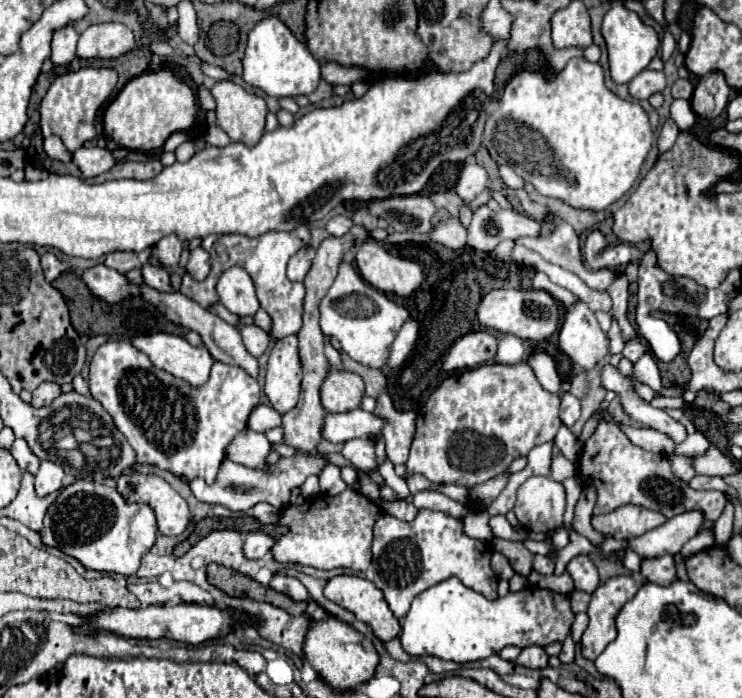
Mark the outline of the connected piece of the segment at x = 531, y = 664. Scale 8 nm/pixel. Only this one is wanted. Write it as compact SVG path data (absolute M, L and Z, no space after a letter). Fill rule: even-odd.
M528 646L528 648L522 648L516 662L526 666L526 668L546 668L548 666L548 654L540 646Z

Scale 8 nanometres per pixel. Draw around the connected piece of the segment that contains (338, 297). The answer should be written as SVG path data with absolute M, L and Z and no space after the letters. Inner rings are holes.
M342 262L338 268L338 276L330 286L326 298L320 304L320 326L326 336L334 336L342 344L342 352L346 352L352 360L382 370L390 358L392 342L408 320L408 310L396 302L392 302L384 292L376 290L348 262Z

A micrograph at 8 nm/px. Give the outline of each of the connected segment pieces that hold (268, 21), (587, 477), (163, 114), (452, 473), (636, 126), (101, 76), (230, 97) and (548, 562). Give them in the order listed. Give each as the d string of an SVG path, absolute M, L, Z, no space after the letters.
M268 14L248 32L242 78L250 86L260 88L268 96L274 96L274 98L282 98L282 96L296 98L300 94L308 96L318 88L320 62L312 56L308 46L300 42L276 14Z
M600 422L596 432L586 440L580 460L578 474L586 486L592 486L598 494L594 514L606 514L622 504L638 504L650 510L658 510L664 516L676 516L686 510L702 510L706 520L716 520L724 510L724 494L716 490L692 490L686 482L676 478L670 470L664 454L652 454L634 446L626 434L610 424Z
M170 70L144 72L130 80L124 90L104 110L104 130L121 148L144 153L160 150L170 134L192 126L196 98L190 86L180 82Z
M520 362L520 364L482 364L478 368L472 368L472 370L464 370L456 376L450 376L446 378L428 398L428 402L422 406L422 410L418 412L418 420L416 420L416 436L414 436L414 442L412 442L412 450L410 450L410 458L406 462L406 472L408 476L412 474L422 474L426 476L428 480L432 482L452 482L452 484L460 484L460 486L474 486L474 484L480 484L480 482L486 482L494 476L498 476L500 472L506 472L508 466L520 458L520 456L526 456L534 446L542 444L542 442L548 442L548 440L554 440L558 428L560 428L560 418L558 418L558 408L560 408L560 396L556 394L550 394L548 390L544 390L536 378L536 374L532 374L532 368L526 364L526 362Z
M572 58L552 78L534 70L522 70L512 76L484 130L484 146L498 164L506 164L508 160L510 168L532 182L540 194L586 210L604 210L634 186L642 162L652 148L652 140L654 134L646 110L610 92L604 84L602 66L586 58Z
M80 68L76 72L58 76L40 104L39 125L43 137L60 136L70 152L92 140L97 134L94 128L96 114L110 98L116 82L118 74L112 68Z
M230 80L216 82L210 92L216 100L218 126L232 142L244 142L248 146L256 144L264 134L264 118L268 114L264 98Z
M534 556L534 570L538 574L552 574L554 572L554 560L550 556Z

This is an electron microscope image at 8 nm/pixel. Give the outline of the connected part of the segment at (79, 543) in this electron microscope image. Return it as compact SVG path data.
M76 480L66 486L48 508L40 534L46 546L60 548L84 568L132 576L140 568L140 558L154 546L158 528L150 506L124 502L116 488L90 480Z

